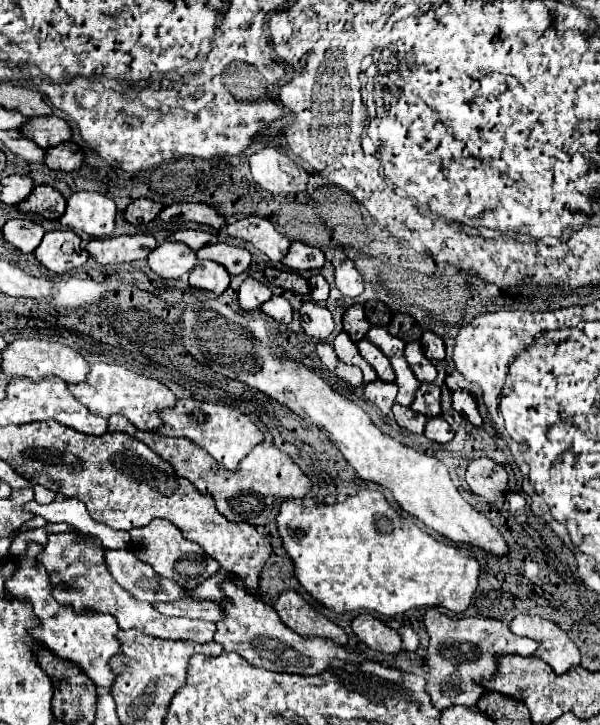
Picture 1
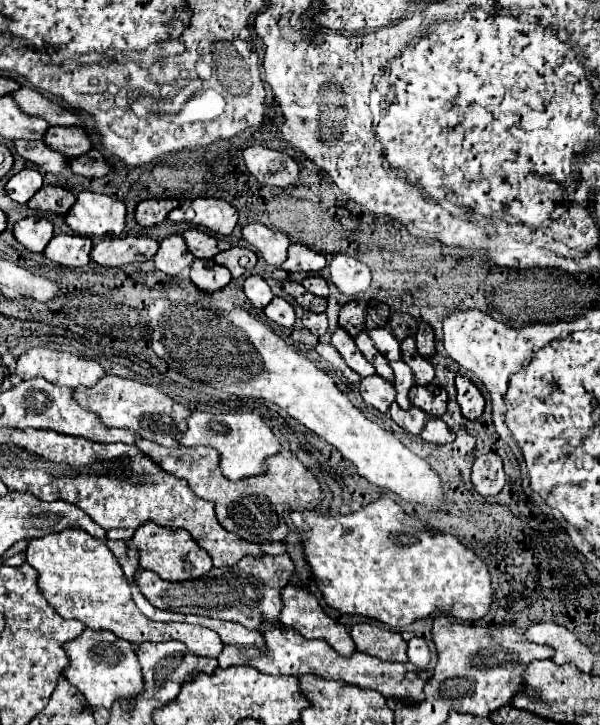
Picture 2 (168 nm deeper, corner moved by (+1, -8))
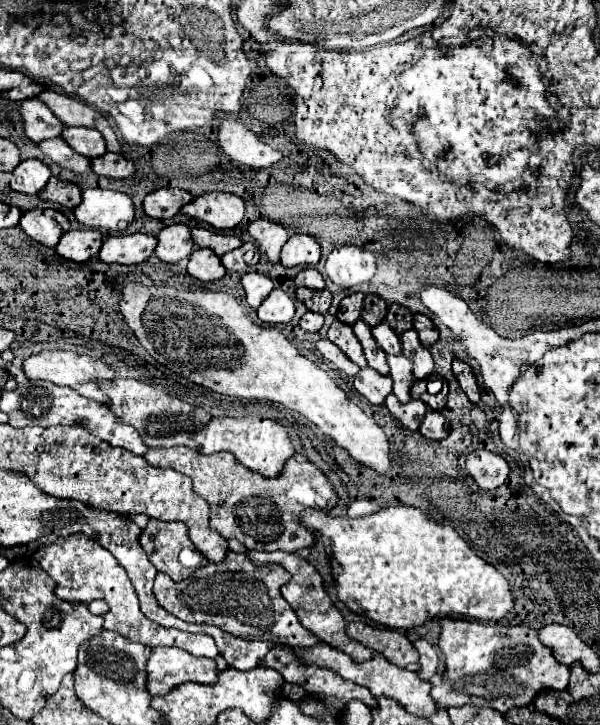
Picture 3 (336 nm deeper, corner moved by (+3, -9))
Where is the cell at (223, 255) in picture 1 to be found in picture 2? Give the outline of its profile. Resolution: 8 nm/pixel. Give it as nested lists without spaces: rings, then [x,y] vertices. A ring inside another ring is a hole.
[[[230,248],[230,250],[224,250],[224,252],[218,252],[214,258],[212,258],[216,264],[224,266],[230,270],[232,278],[240,278],[242,274],[246,274],[248,270],[254,268],[256,264],[256,254],[248,248]]]

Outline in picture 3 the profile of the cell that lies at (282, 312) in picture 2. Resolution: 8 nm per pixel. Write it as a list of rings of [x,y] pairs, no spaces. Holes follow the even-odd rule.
[[[274,289],[256,311],[260,321],[288,323],[294,317],[294,301],[282,289]]]

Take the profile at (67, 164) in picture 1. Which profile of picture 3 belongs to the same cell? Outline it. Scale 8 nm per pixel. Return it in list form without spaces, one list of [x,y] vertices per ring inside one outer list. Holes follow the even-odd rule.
[[[106,153],[104,157],[92,159],[92,169],[98,175],[110,177],[110,179],[126,179],[136,171],[136,165],[132,159],[126,159],[118,153]]]

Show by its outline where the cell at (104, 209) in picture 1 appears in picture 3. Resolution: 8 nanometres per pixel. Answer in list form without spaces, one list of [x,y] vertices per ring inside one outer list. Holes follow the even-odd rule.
[[[86,189],[82,193],[82,203],[74,209],[74,215],[90,229],[118,233],[134,221],[134,203],[120,191]]]

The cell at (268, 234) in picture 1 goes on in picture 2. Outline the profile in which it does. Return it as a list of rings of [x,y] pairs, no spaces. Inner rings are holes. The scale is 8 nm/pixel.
[[[248,224],[242,228],[242,238],[272,266],[282,266],[288,254],[290,240],[286,234],[272,232],[264,224]]]

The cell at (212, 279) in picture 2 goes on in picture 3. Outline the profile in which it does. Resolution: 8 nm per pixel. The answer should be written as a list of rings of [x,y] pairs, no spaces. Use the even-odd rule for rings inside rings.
[[[202,247],[202,249],[194,249],[192,251],[190,261],[188,261],[188,273],[192,277],[208,283],[208,281],[222,279],[224,273],[226,273],[226,269],[224,269],[220,257],[214,251]]]

